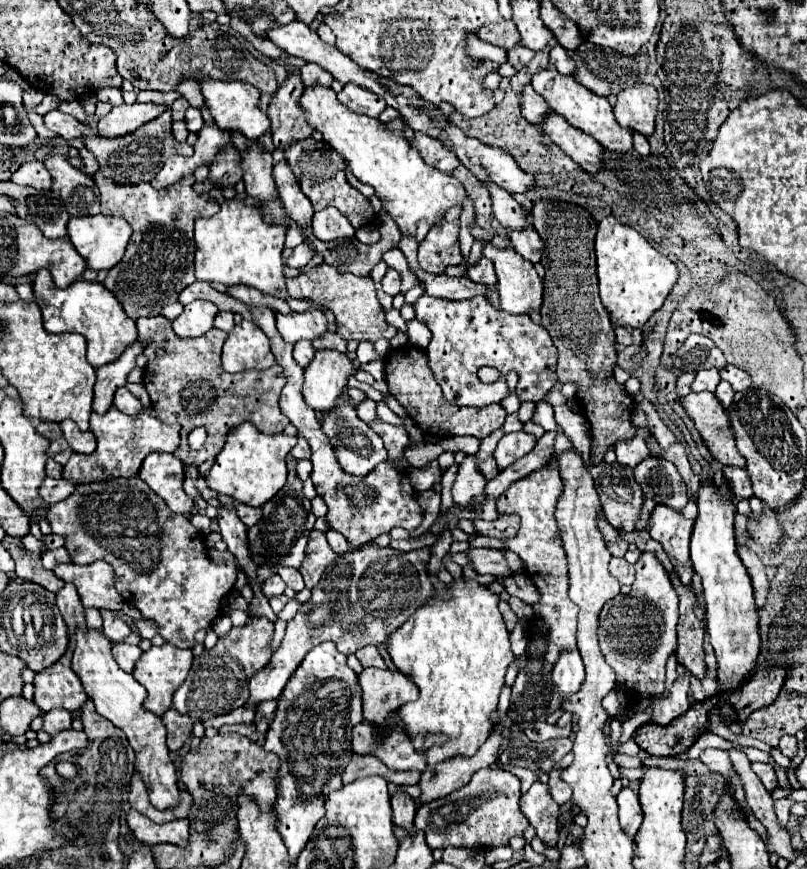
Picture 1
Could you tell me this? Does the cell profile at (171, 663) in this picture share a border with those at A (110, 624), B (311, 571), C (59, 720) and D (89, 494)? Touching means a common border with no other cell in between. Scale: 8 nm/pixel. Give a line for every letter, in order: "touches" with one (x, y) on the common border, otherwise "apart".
A: apart
B: apart
C: apart
D: touches (177, 646)

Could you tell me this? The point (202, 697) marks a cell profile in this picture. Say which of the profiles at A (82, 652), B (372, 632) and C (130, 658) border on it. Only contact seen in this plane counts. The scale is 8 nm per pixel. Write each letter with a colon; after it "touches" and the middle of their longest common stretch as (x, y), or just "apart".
A: apart
B: touches (255, 674)
C: apart

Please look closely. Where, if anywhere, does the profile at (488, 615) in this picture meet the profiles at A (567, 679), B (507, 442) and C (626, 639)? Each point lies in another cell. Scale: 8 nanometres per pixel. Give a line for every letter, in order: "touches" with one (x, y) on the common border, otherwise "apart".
A: apart
B: apart
C: apart

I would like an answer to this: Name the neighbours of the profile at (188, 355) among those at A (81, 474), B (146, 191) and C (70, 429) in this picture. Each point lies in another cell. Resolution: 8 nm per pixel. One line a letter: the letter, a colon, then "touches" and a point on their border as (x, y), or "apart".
A: touches (179, 430)
B: touches (148, 316)
C: apart

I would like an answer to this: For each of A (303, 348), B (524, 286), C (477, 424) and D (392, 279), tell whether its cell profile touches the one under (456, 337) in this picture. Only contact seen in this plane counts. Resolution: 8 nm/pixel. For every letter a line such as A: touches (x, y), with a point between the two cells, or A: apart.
A: apart
B: touches (514, 313)
C: touches (442, 391)
D: apart

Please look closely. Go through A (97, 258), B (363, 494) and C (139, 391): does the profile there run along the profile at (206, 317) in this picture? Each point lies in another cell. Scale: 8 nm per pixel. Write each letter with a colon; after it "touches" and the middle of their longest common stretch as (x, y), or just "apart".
A: apart
B: touches (204, 300)
C: apart

